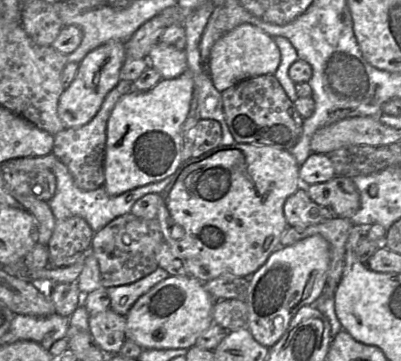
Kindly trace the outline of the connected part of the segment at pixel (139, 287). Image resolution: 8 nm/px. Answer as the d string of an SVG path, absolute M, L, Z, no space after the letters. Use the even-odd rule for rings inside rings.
M157 267L152 273L134 283L107 288L110 308L125 317L142 295L168 276L170 275L164 269Z

